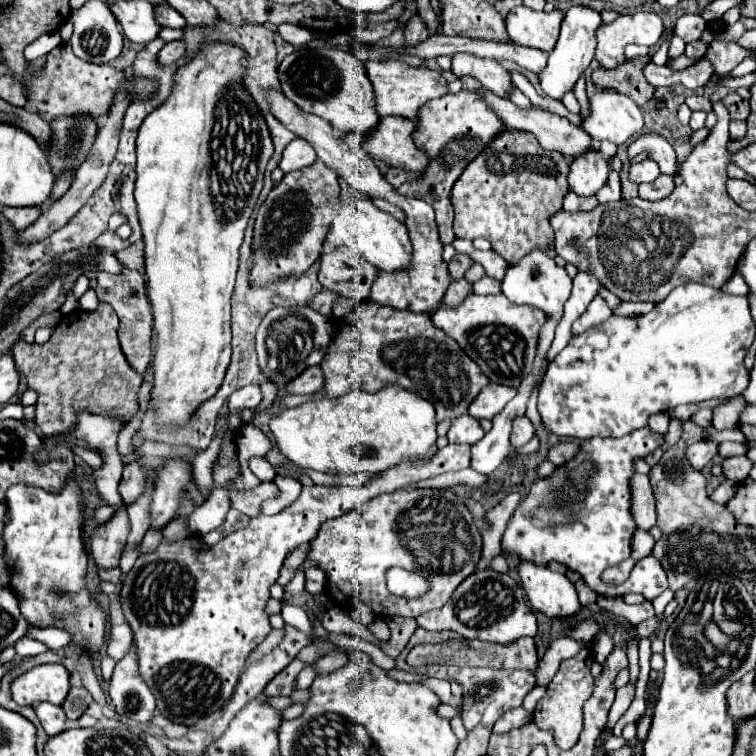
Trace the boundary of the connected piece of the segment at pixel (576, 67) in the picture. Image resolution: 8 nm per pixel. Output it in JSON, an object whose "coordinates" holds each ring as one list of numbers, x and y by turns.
{"coordinates":[[574,5,568,9,564,21,562,21,562,31,560,31,560,39,556,43,556,47,550,51,548,57,548,67,540,73,540,85,544,89,544,93,552,99,560,99,566,91,570,91,574,87,574,83,578,81,580,73,590,65,592,57,594,57,594,49,596,49,596,27,602,23,600,13,584,7,584,5]]}

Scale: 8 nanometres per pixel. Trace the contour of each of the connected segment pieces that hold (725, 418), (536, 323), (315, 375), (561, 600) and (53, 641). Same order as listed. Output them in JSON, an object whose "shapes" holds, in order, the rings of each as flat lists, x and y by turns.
{"shapes":[[[734,397,730,399,726,405,720,405,714,409,714,421,712,425,718,429,718,431,724,431,724,429,734,429,738,425,738,415,740,411,746,407,748,403,742,399,742,397]],[[470,291,466,299,456,307,438,307,432,315,432,323,450,335,468,357,472,357,492,383,518,387,530,373,538,331,546,321,544,311,530,305,514,305,504,295,476,295]],[[308,367,306,371,302,371,302,375,298,375,298,379,292,379,286,385,288,393,316,393,320,391,324,385,324,375,320,367]],[[520,561,518,573,530,605,544,615,572,617,582,609,576,589,566,575,554,573,546,567,538,567,530,561]],[[32,627,26,635,32,637,32,639,38,639,38,641,42,641,42,643,46,643,48,647,64,647,64,645,70,643,68,631,64,631,64,629,54,629,54,627,48,627,48,629,42,629,42,631]]]}

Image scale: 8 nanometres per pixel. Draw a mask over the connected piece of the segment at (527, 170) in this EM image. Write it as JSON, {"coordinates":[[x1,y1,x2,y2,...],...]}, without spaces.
{"coordinates":[[504,129,500,131,484,151,468,163,460,179,454,183,450,199,454,203,454,233,460,239,484,237,492,243,492,249,504,257,508,265,518,263,532,249,546,249,554,241,554,231,550,227,550,215,562,209,562,199,568,193,568,161,558,151,544,151,534,135,526,131]]}

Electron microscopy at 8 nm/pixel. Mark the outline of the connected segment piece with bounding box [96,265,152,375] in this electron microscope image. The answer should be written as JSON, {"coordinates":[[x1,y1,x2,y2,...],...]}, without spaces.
{"coordinates":[[122,265,122,273,110,275,106,271,98,271,98,285,96,285,96,295,100,301,108,301,118,319,120,319,120,329,118,329,118,341,122,347,122,353,130,367,136,373,144,373,148,363,152,361,152,347,150,347,150,335,152,335,152,311,150,311,150,301,146,297,146,281,144,277]]}

